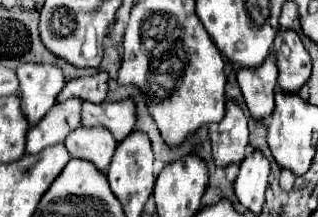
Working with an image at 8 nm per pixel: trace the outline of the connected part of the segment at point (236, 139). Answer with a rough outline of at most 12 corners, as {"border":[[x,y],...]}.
{"border":[[227,100],[225,118],[211,124],[213,162],[243,162],[249,144],[247,118]]}

